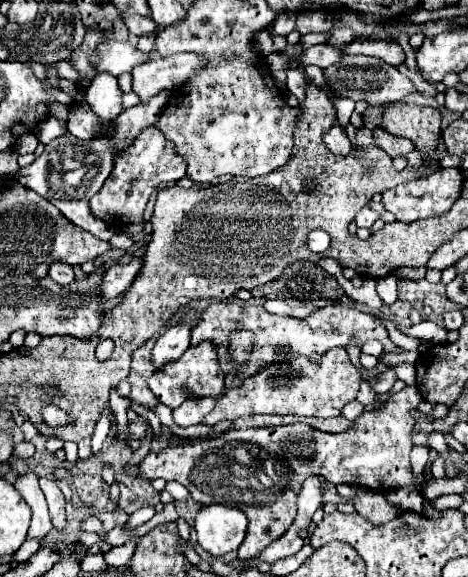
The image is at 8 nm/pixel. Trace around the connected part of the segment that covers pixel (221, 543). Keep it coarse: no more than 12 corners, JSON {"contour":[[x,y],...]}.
{"contour":[[203,506],[195,518],[201,548],[221,558],[241,546],[247,516]]}

